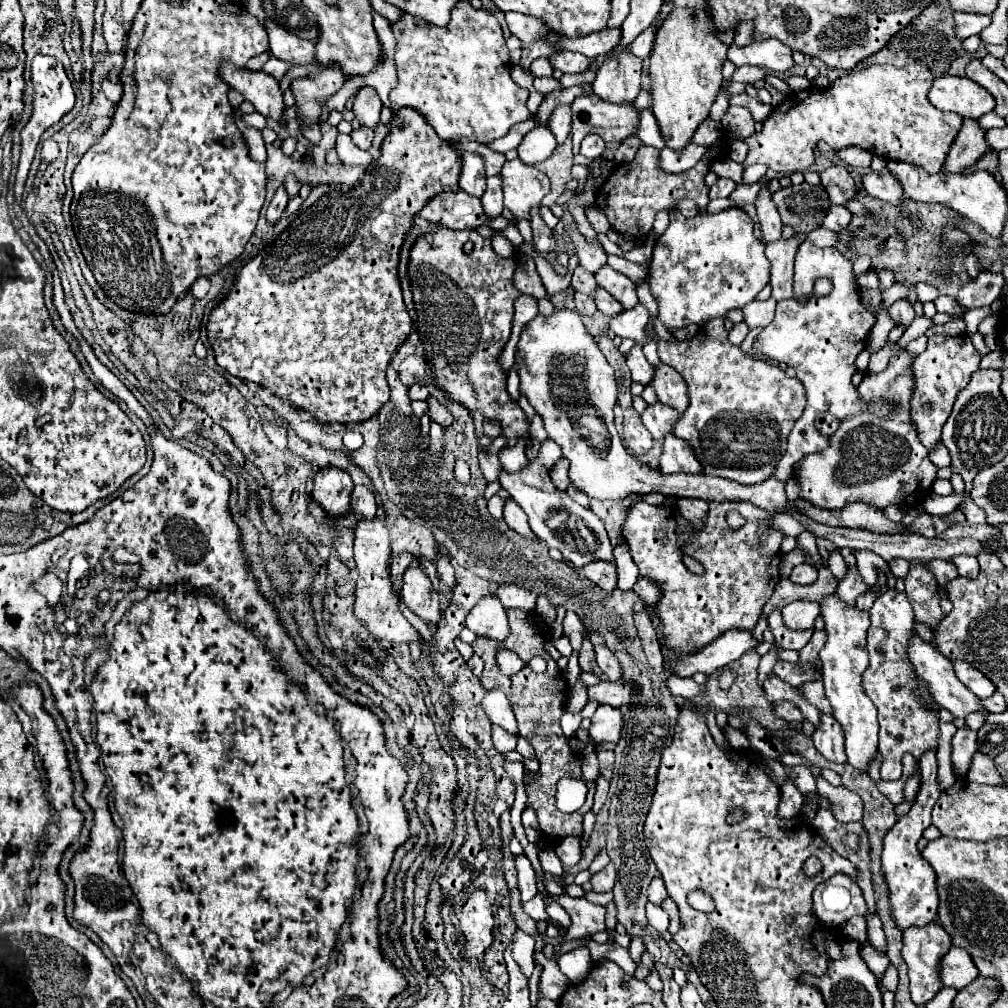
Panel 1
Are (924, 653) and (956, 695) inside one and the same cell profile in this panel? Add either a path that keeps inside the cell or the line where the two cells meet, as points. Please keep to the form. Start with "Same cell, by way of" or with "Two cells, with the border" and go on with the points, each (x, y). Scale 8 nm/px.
Same cell, by way of (955, 686)

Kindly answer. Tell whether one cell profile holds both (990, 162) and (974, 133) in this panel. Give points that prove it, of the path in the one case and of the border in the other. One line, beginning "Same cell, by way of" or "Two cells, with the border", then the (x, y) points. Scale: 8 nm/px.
Two cells, with the border (971, 167), (980, 158), (982, 158), (982, 156), (986, 152), (989, 152), (991, 149)

